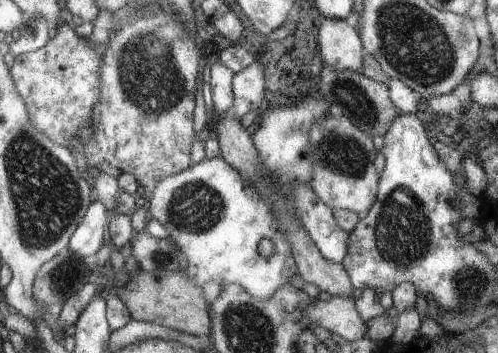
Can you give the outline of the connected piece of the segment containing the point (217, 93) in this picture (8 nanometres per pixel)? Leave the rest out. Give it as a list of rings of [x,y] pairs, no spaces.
[[[220,62],[211,66],[210,89],[214,102],[214,118],[219,118],[224,113],[229,113],[233,105],[232,81],[235,74]]]

